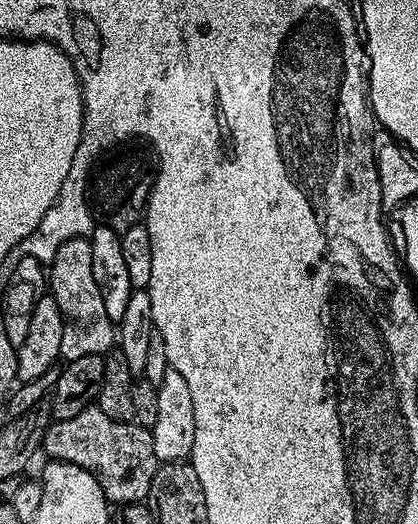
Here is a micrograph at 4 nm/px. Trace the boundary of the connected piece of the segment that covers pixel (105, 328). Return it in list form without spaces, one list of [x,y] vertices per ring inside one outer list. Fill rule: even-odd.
[[[86,237],[70,238],[57,248],[57,256],[49,263],[49,294],[57,300],[63,317],[59,357],[64,363],[81,360],[81,356],[106,355],[116,345],[117,326],[105,313],[101,288],[93,280],[93,248]]]

